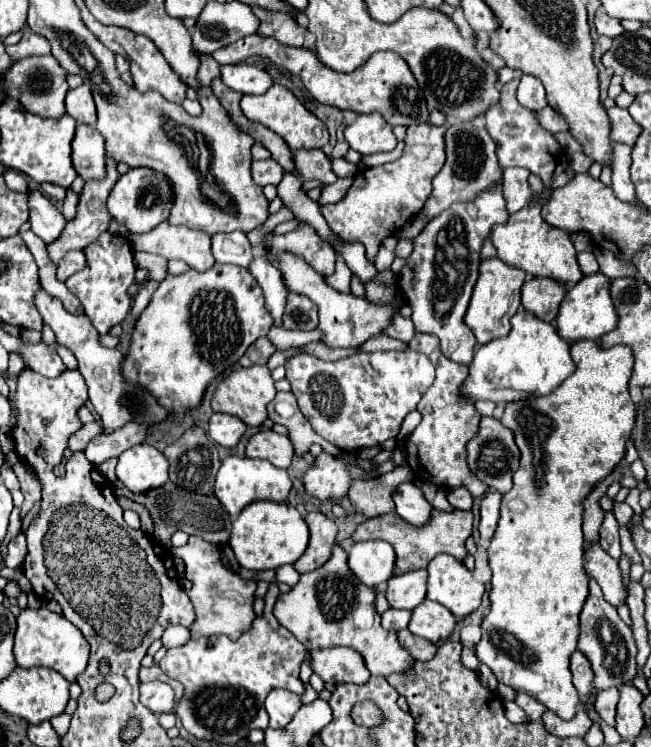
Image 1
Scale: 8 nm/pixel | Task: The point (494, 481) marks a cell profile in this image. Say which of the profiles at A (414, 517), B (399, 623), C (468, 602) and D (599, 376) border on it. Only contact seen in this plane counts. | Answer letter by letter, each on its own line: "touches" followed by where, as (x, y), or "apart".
A: apart
B: apart
C: apart
D: touches (519, 452)

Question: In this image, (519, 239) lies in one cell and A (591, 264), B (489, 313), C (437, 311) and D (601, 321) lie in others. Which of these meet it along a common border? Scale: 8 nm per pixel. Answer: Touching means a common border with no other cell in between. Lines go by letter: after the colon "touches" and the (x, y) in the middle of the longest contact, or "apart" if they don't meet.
A: touches (579, 265)
B: touches (513, 266)
C: touches (498, 224)
D: touches (576, 282)

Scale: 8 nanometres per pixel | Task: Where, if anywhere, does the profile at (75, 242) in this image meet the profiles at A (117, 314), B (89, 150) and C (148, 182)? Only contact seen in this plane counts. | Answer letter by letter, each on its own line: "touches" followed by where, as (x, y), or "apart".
A: touches (95, 239)
B: touches (102, 178)
C: touches (107, 197)

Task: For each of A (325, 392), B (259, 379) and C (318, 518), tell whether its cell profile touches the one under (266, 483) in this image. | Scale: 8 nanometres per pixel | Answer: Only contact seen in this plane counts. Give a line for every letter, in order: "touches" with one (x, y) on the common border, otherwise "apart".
A: apart
B: apart
C: apart

